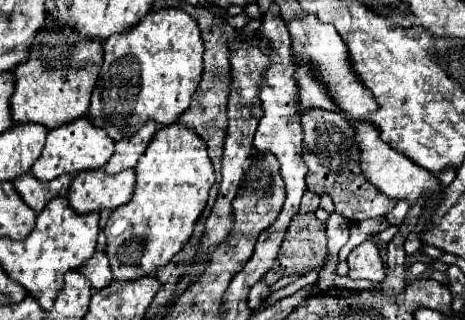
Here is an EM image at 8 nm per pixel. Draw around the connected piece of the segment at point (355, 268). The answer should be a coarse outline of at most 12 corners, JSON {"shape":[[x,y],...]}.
{"shape":[[370,235],[348,255],[352,279],[384,281],[384,263]]}

